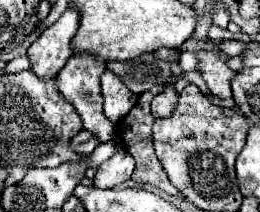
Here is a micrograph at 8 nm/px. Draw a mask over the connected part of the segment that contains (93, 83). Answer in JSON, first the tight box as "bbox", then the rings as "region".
{"bbox":[54,54,116,142],"region":[[[80,54],[80,56],[72,56],[54,80],[56,80],[56,88],[64,96],[64,100],[68,100],[68,104],[72,104],[74,110],[80,114],[84,128],[92,130],[96,136],[100,136],[102,142],[110,142],[110,140],[114,140],[116,128],[110,120],[106,120],[106,116],[102,112],[104,100],[102,100],[102,92],[100,92],[100,76],[102,76],[104,68],[106,68],[106,64],[98,62],[92,54]]]}

